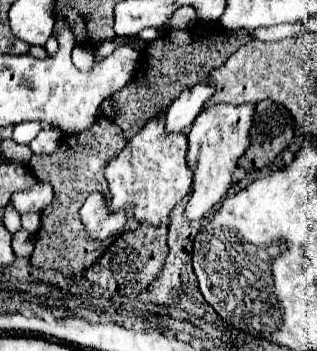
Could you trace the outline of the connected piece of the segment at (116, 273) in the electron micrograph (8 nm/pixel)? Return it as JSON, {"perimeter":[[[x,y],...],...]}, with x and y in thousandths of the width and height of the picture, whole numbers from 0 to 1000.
{"perimeter":[[[445,638],[438,655],[413,667],[382,667],[338,707],[325,735],[312,735],[300,758],[268,769],[268,786],[281,803],[338,821],[344,832],[382,832],[382,821],[394,821],[407,838],[413,832],[438,838],[438,832],[464,832],[464,826],[438,826],[445,815],[476,815],[495,798],[521,735],[527,735],[527,644]]]}

